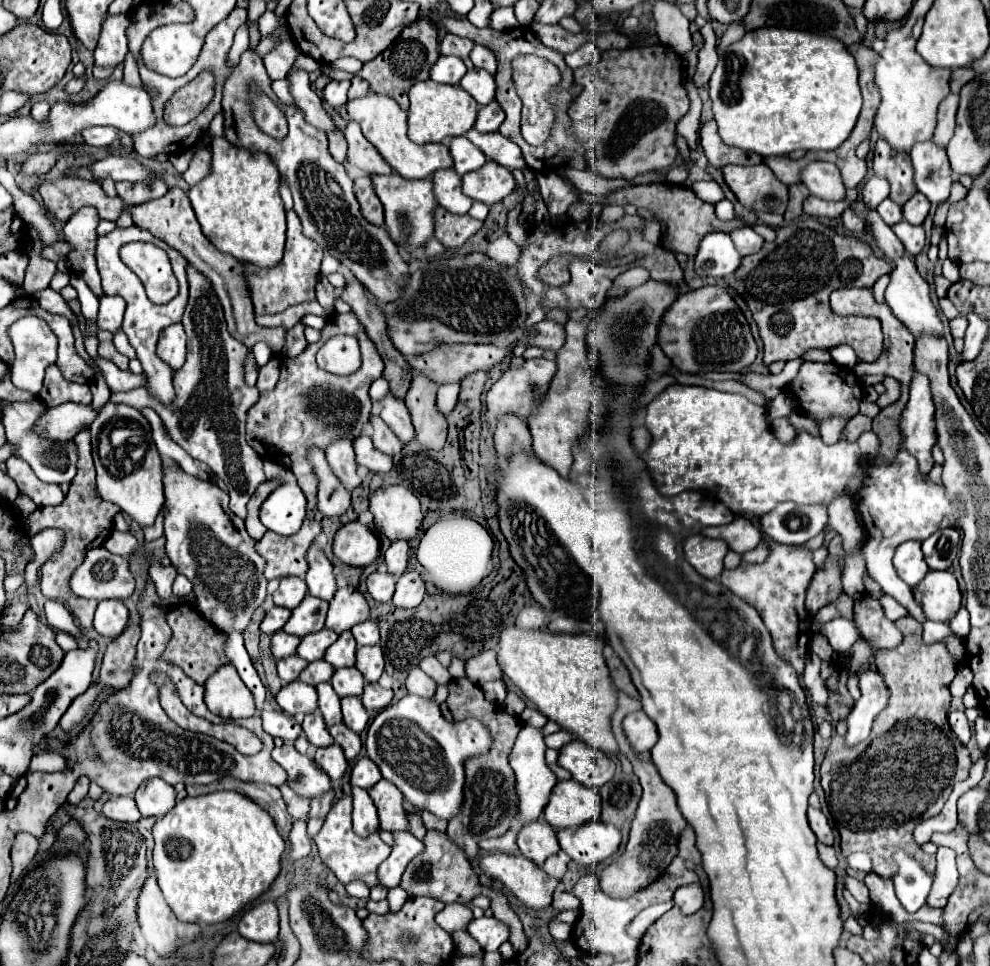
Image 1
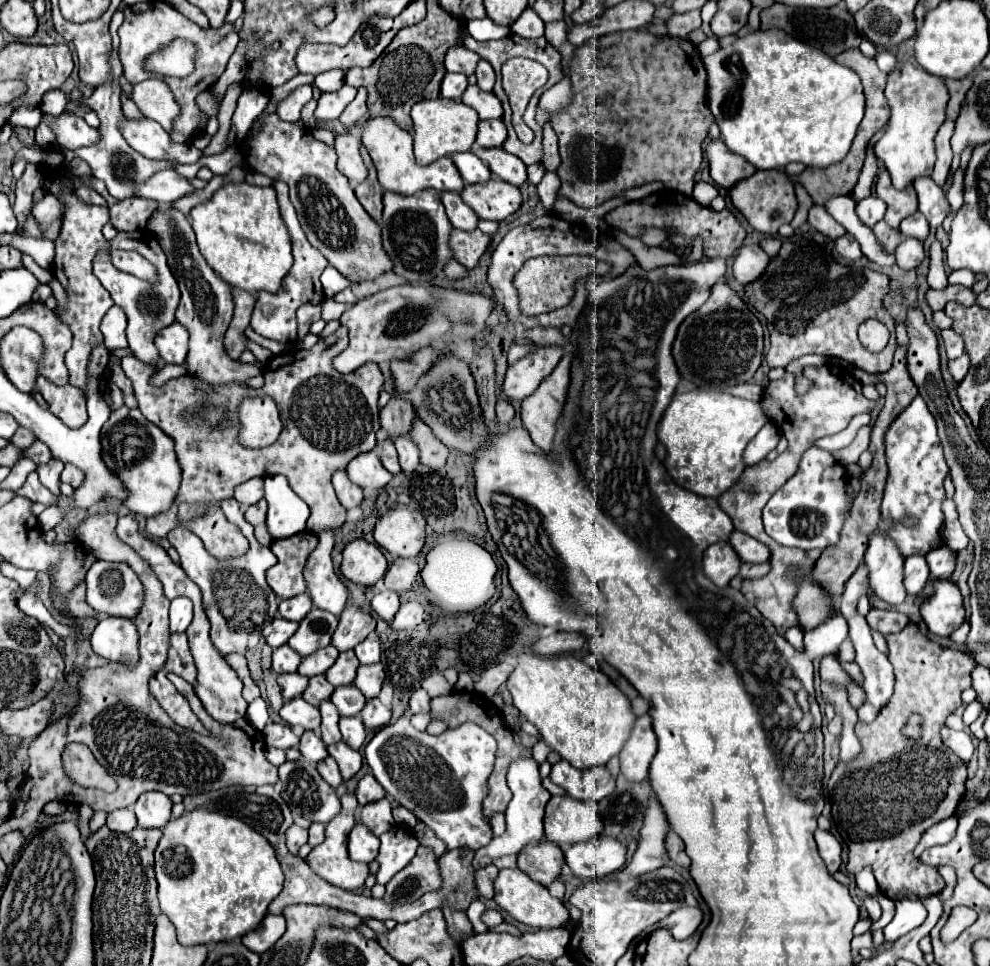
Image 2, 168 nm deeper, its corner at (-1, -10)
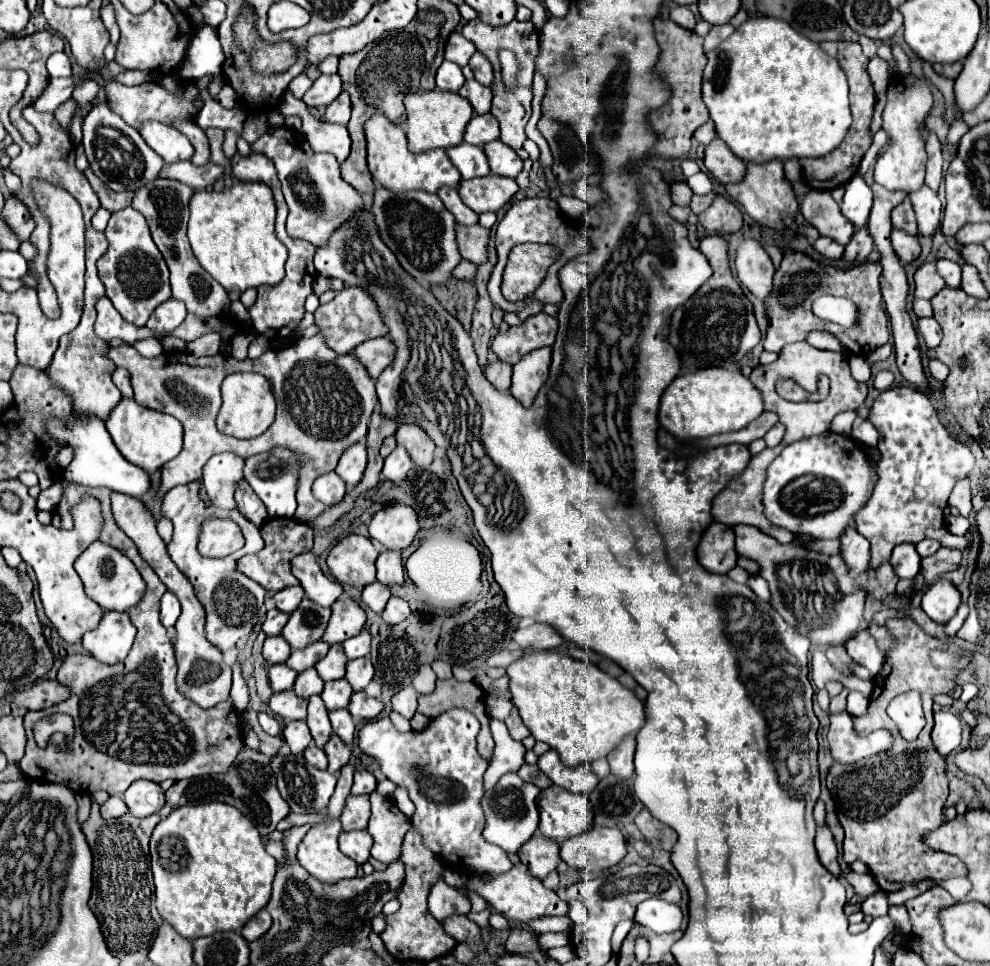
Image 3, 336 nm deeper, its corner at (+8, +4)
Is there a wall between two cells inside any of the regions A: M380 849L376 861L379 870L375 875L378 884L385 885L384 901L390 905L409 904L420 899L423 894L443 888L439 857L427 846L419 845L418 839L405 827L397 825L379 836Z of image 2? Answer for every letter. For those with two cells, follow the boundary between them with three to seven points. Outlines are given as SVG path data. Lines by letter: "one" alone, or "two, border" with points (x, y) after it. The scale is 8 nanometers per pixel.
A: two, border (419, 845), (413, 857), (385, 885)

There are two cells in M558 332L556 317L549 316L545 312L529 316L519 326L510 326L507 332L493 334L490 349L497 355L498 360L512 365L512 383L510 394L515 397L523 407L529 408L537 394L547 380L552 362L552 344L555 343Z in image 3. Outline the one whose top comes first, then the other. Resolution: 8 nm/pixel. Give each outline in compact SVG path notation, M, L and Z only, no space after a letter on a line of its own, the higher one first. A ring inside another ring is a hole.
M542 311L529 316L525 322L520 322L519 326L510 326L507 332L498 331L493 334L490 349L497 355L498 360L514 365L532 350L552 347L557 332L557 318Z
M552 347L532 350L517 364L512 365L512 383L510 394L515 397L523 407L529 408L537 394L547 380L552 362Z

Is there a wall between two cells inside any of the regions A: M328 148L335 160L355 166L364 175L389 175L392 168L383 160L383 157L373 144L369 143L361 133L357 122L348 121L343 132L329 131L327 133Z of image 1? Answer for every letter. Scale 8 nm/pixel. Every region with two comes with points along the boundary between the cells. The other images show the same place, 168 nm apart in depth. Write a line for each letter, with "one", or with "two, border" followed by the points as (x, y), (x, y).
A: two, border (342, 132), (347, 144), (345, 153), (346, 163)

